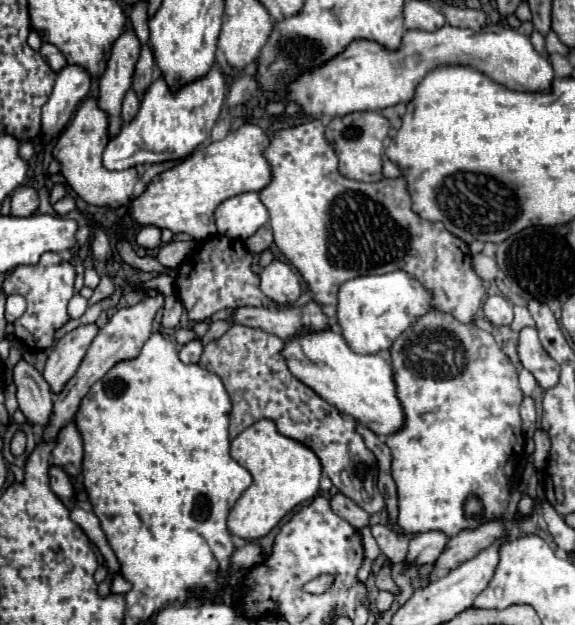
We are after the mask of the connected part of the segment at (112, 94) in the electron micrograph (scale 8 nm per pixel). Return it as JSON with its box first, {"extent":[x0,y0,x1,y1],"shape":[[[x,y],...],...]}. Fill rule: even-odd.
{"extent":[98,24,140,138],"shape":[[[128,24],[128,30],[116,40],[112,48],[112,56],[108,60],[108,68],[100,78],[100,92],[98,92],[98,106],[108,114],[108,132],[114,138],[122,128],[120,108],[124,94],[132,86],[134,68],[140,56],[140,42]]]}

